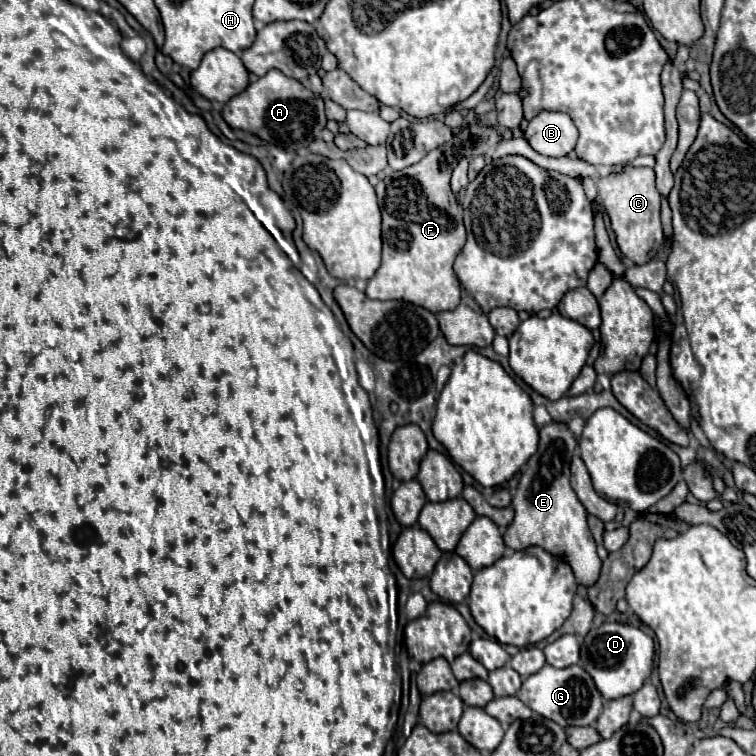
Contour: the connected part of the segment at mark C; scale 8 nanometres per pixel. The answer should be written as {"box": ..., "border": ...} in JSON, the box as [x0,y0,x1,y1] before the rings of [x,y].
{"box":[597,166,663,264],"border":[[[625,166],[621,172],[611,172],[597,178],[601,204],[611,220],[611,226],[617,236],[617,244],[621,254],[633,264],[647,264],[653,256],[653,248],[661,248],[663,228],[661,228],[661,196],[655,188],[653,168],[635,168]]]}

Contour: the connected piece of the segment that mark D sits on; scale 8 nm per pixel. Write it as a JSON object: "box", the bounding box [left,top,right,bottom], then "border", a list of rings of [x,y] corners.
{"box":[579,622,655,700],"border":[[[609,622],[599,628],[593,628],[583,638],[579,666],[583,666],[591,674],[603,698],[613,700],[613,698],[633,694],[643,686],[643,682],[651,676],[653,656],[655,656],[655,648],[651,636],[647,636],[635,626]]]}

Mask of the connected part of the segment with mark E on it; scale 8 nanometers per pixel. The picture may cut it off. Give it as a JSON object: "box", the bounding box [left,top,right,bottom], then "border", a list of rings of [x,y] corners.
{"box":[503,422,601,586],"border":[[[549,422],[541,426],[539,434],[541,442],[537,456],[529,458],[527,470],[519,478],[519,486],[513,496],[515,518],[507,526],[503,540],[513,550],[523,550],[525,546],[537,544],[551,554],[567,556],[577,582],[583,586],[591,586],[601,572],[601,558],[597,556],[597,546],[587,526],[587,510],[569,484],[569,464],[577,446],[577,438],[569,430],[569,426],[561,422]]]}

